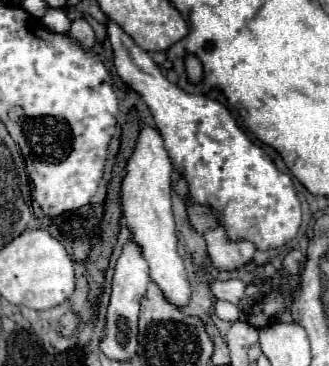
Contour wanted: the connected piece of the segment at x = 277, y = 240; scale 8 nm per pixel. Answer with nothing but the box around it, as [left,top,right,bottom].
[108,21,302,251]

